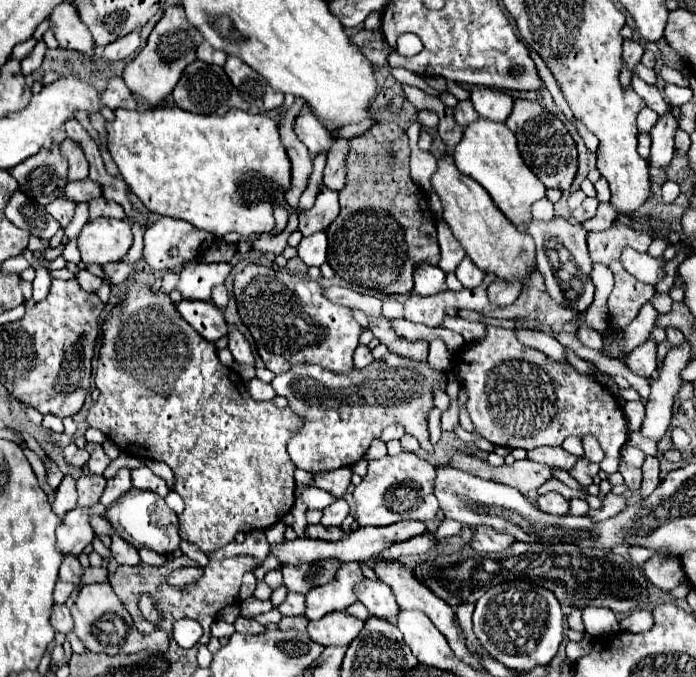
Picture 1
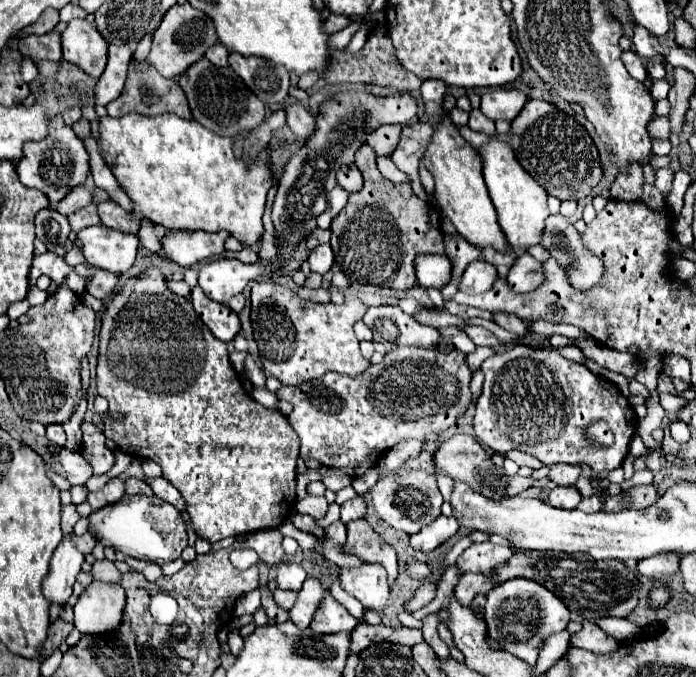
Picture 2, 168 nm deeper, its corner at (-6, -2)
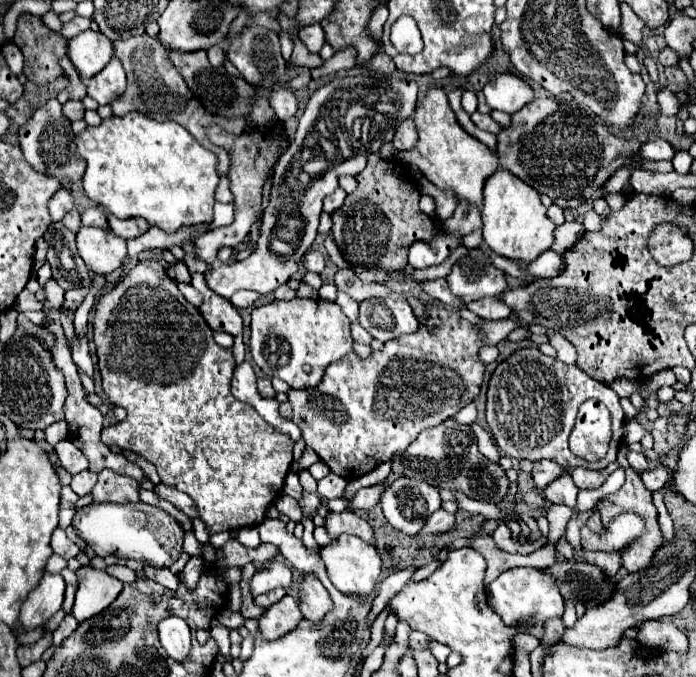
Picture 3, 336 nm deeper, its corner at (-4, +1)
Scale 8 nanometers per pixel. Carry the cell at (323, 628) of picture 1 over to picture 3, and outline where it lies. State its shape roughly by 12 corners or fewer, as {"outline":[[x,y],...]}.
{"outline":[[316,576],[304,578],[298,602],[302,616],[320,620],[334,608]]}

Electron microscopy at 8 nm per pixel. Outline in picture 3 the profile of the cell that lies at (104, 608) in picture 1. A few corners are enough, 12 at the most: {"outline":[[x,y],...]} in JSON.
{"outline":[[80,566],[72,616],[84,622],[118,598],[124,586],[104,570]]}

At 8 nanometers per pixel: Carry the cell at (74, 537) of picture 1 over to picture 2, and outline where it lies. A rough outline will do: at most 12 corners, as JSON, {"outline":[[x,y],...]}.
{"outline":[[64,535],[44,579],[44,597],[64,605],[84,555]]}

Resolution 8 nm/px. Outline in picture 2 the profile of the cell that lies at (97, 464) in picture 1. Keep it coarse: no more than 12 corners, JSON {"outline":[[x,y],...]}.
{"outline":[[82,421],[80,453],[102,475],[114,465],[104,433]]}

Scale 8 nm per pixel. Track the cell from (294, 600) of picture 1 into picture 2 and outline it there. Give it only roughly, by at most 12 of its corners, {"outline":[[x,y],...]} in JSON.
{"outline":[[274,591],[278,607],[288,609],[296,601],[294,591]]}

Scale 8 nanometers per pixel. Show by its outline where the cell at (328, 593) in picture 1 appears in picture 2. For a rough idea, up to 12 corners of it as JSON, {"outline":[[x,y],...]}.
{"outline":[[306,579],[288,611],[296,627],[306,629],[326,585]]}

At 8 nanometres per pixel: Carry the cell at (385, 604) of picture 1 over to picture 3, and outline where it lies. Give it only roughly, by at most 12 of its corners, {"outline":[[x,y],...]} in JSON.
{"outline":[[358,536],[322,548],[332,584],[348,596],[370,596],[382,558]]}

